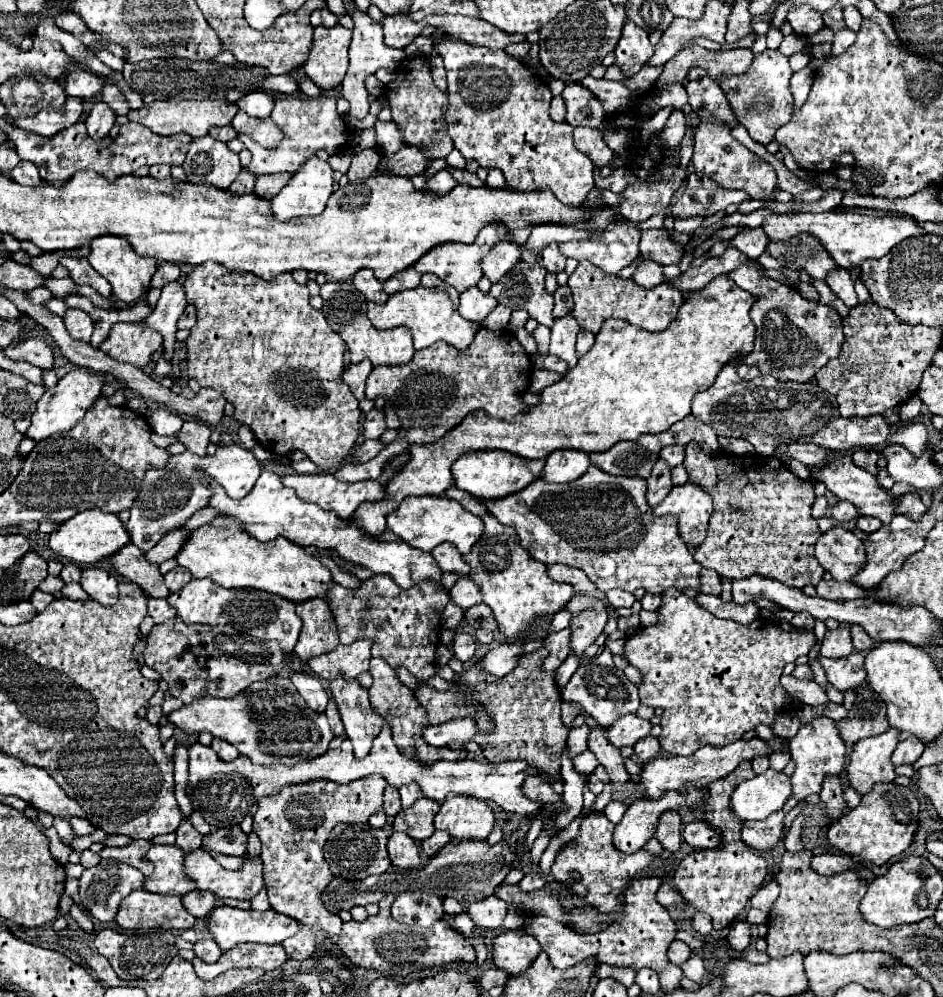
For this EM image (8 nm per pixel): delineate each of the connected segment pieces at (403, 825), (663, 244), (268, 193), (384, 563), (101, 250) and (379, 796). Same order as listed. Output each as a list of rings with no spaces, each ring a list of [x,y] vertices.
[[[417,799],[407,809],[401,809],[395,819],[393,819],[393,831],[403,831],[415,841],[425,841],[427,837],[433,835],[433,817],[439,811],[439,803],[433,799]]]
[[[649,229],[641,233],[641,245],[639,255],[649,261],[681,261],[683,247],[675,245],[665,229]]]
[[[277,173],[277,175],[263,175],[263,177],[257,177],[255,181],[255,187],[253,187],[253,193],[261,199],[273,199],[287,183],[289,183],[291,175],[283,175],[283,173]]]
[[[261,471],[253,491],[239,501],[233,501],[231,497],[227,497],[223,487],[213,483],[211,477],[205,477],[205,483],[213,489],[209,507],[215,507],[225,515],[237,517],[243,523],[243,529],[247,533],[255,535],[255,539],[259,539],[259,541],[271,541],[275,537],[285,537],[291,543],[297,543],[301,547],[313,545],[317,549],[333,549],[345,561],[367,567],[373,573],[389,575],[391,579],[395,579],[395,583],[401,589],[411,589],[421,581],[433,581],[439,587],[443,587],[441,585],[443,571],[435,563],[431,553],[413,549],[403,541],[383,543],[383,541],[377,541],[375,537],[365,535],[351,519],[341,519],[339,515],[335,515],[335,511],[323,511],[321,507],[315,507],[315,503],[307,503],[307,501],[299,499],[295,495],[295,491],[285,487],[281,483],[281,479],[271,471]]]
[[[103,235],[103,239],[95,239],[95,243],[91,243],[91,253],[87,259],[93,265],[93,269],[109,281],[115,297],[119,297],[129,305],[137,303],[139,299],[145,299],[143,289],[147,287],[147,283],[155,273],[155,265],[157,265],[155,259],[143,259],[135,255],[135,251],[131,251],[131,243],[123,243],[123,239],[111,239],[111,235]]]
[[[381,775],[363,777],[357,781],[351,781],[347,785],[331,783],[325,779],[317,779],[315,783],[299,783],[295,787],[283,787],[279,795],[267,795],[267,799],[259,799],[257,813],[253,815],[253,831],[261,839],[261,861],[263,861],[263,879],[269,893],[269,903],[275,911],[283,915],[291,915],[293,919],[299,919],[301,925],[307,925],[317,931],[327,931],[333,935],[339,935],[343,921],[329,913],[321,901],[323,889],[333,879],[329,865],[323,855],[323,845],[331,833],[331,829],[339,823],[359,823],[367,821],[381,805],[383,805],[383,791],[387,787],[387,781]]]

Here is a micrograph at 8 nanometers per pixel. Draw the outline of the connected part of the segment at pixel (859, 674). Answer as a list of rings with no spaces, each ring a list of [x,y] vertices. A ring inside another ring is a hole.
[[[857,651],[851,657],[843,657],[843,659],[819,657],[819,663],[825,669],[827,681],[835,685],[839,691],[857,689],[865,681],[863,661],[865,661],[863,653],[857,653]]]

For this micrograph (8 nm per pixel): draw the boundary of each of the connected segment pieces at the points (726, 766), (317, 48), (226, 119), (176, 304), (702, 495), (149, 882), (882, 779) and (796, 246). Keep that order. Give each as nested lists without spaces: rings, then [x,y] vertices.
[[[759,737],[755,739],[739,739],[737,743],[731,743],[727,747],[701,747],[691,757],[657,757],[651,759],[651,763],[645,763],[639,773],[639,785],[645,789],[645,795],[649,799],[661,799],[667,791],[679,791],[685,793],[687,787],[701,787],[705,789],[709,783],[719,781],[727,777],[741,761],[753,759],[755,755],[771,755],[773,749]]]
[[[341,25],[331,29],[327,27],[315,29],[313,49],[303,65],[303,71],[323,91],[341,85],[349,65],[349,57],[347,57],[349,43],[351,43],[351,31]]]
[[[167,99],[167,101],[155,101],[151,105],[143,105],[137,111],[129,111],[127,117],[133,123],[141,123],[145,127],[149,127],[153,133],[163,135],[163,137],[171,137],[175,133],[187,133],[191,137],[205,137],[209,133],[211,127],[225,127],[231,123],[231,119],[235,117],[235,113],[239,111],[239,107],[235,103],[227,103],[223,99],[217,101],[175,101],[175,99]]]
[[[179,281],[169,283],[167,287],[161,289],[161,297],[157,301],[155,311],[141,323],[145,327],[149,327],[149,329],[159,331],[163,335],[163,339],[165,339],[163,347],[173,349],[177,321],[181,313],[183,313],[183,309],[185,309],[185,305],[187,305],[187,299],[185,299],[183,285]]]
[[[691,481],[683,485],[675,485],[671,493],[659,503],[659,507],[653,509],[655,515],[667,515],[673,513],[679,517],[679,533],[685,539],[687,545],[699,545],[703,543],[703,537],[707,535],[707,523],[713,513],[711,497]]]
[[[151,845],[151,849],[147,851],[145,859],[151,861],[155,865],[153,873],[145,877],[145,883],[143,883],[143,889],[145,891],[151,891],[151,893],[161,893],[161,895],[185,895],[189,891],[195,889],[195,883],[189,881],[185,875],[183,875],[183,851],[175,845]]]
[[[889,727],[883,735],[861,739],[853,745],[849,755],[849,783],[861,795],[873,789],[875,783],[889,783],[893,781],[895,769],[891,765],[891,753],[899,743],[899,735],[895,727]]]
[[[797,235],[787,243],[769,243],[767,253],[779,261],[781,267],[791,271],[805,271],[811,279],[825,281],[831,269],[839,269],[835,259],[823,251],[823,245],[809,235]]]

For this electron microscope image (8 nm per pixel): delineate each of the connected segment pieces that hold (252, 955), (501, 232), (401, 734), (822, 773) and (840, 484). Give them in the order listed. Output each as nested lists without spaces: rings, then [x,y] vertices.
[[[245,943],[225,951],[217,963],[209,965],[203,963],[199,957],[193,959],[193,967],[201,979],[213,981],[217,975],[231,967],[261,967],[263,971],[275,971],[283,967],[287,961],[287,953],[283,945],[259,945],[259,943]]]
[[[487,225],[475,239],[475,243],[471,245],[465,245],[465,243],[443,243],[443,245],[437,245],[433,247],[429,253],[425,253],[415,265],[413,269],[417,269],[419,273],[435,273],[439,279],[447,281],[449,285],[453,285],[459,293],[463,293],[465,289],[477,285],[477,281],[483,277],[483,271],[481,271],[481,257],[489,253],[489,249],[507,239],[509,237],[509,231],[505,227],[495,227],[495,225]]]
[[[371,659],[371,669],[369,673],[373,675],[373,687],[369,689],[369,701],[371,707],[375,707],[379,711],[379,715],[387,715],[387,719],[391,719],[391,731],[393,731],[393,739],[395,745],[399,747],[399,751],[403,751],[403,755],[415,755],[415,759],[419,759],[419,763],[431,763],[431,761],[459,761],[467,755],[467,751],[449,751],[445,747],[431,747],[423,741],[423,729],[425,729],[425,719],[427,713],[421,709],[421,705],[413,699],[413,693],[409,687],[401,685],[395,677],[395,669],[385,661],[385,659]]]
[[[827,717],[813,719],[811,725],[803,725],[793,739],[789,739],[789,755],[795,761],[795,771],[791,775],[793,785],[793,797],[785,803],[783,811],[789,813],[801,799],[805,799],[811,793],[821,791],[821,783],[829,775],[839,775],[845,763],[845,743],[839,737],[839,731],[835,729],[835,723]]]
[[[851,457],[833,459],[833,461],[825,463],[819,471],[813,469],[811,477],[817,479],[817,481],[821,481],[821,483],[825,483],[825,487],[827,487],[831,493],[835,493],[841,501],[851,501],[851,503],[855,503],[855,507],[861,509],[863,515],[867,515],[867,517],[877,517],[883,525],[891,523],[891,515],[893,515],[893,507],[895,507],[895,497],[889,497],[889,493],[877,485],[877,477],[875,477],[875,475],[871,475],[871,473],[867,473],[867,471],[863,471],[863,469],[859,469],[859,467],[855,467],[853,461],[851,461]]]

